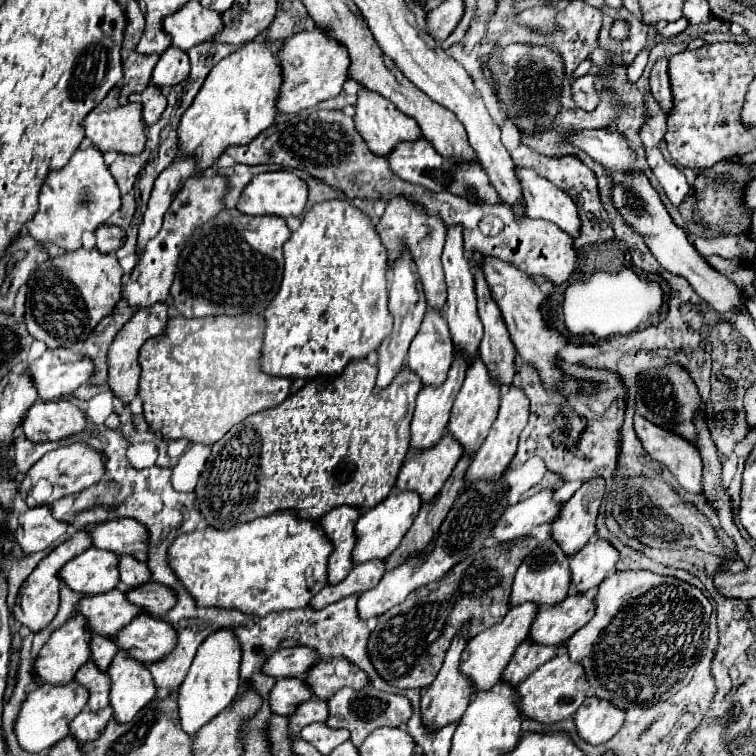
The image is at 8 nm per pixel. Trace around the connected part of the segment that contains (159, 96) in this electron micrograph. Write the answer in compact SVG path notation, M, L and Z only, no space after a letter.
M149 85L143 93L133 93L129 95L129 101L137 101L143 105L143 121L145 125L153 125L161 113L165 111L165 95L161 93L159 87Z

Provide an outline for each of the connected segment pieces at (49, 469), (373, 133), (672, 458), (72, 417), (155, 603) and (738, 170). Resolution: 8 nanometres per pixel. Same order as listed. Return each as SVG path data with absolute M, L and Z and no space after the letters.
M75 443L75 445L59 447L59 449L55 449L55 451L47 453L47 455L43 455L43 457L25 473L25 479L23 479L21 485L19 485L19 493L21 493L23 501L25 501L29 507L33 507L37 501L33 499L31 491L33 491L33 487L35 487L35 483L37 483L39 479L45 479L45 481L49 481L49 483L53 485L53 493L51 493L51 497L49 497L49 501L53 501L53 499L59 499L59 497L63 497L63 495L69 495L69 493L73 495L73 493L79 493L79 491L83 491L83 489L95 485L95 483L103 477L103 473L105 473L105 459L103 459L103 455L101 455L101 453L95 453L95 451L89 449L87 445Z
M361 89L355 109L357 109L357 113L355 113L357 131L361 133L361 137L369 145L369 149L373 149L373 153L377 153L381 157L387 157L389 151L393 151L399 143L403 143L403 141L417 141L421 137L421 129L419 129L417 121L413 117L409 119L405 113L401 113L397 107L393 107L393 103L387 101L379 93Z
M637 413L633 417L633 427L647 455L665 465L677 477L683 489L701 493L703 465L699 451L691 441L685 441L683 437L677 437L675 433L669 433L659 425L653 425Z
M37 401L23 421L25 437L35 443L59 441L71 435L79 435L85 429L85 415L69 401Z
M147 583L135 589L129 589L125 593L125 597L129 597L129 601L133 605L137 605L139 609L143 609L145 613L153 615L153 617L161 617L163 613L167 613L173 607L173 593L171 589L167 589L161 583Z
M721 161L717 165L713 165L711 169L705 169L699 173L697 181L695 181L695 189L693 193L697 195L697 211L693 213L695 219L699 219L703 225L709 225L709 229L713 229L715 233L747 233L749 231L749 213L747 207L741 203L743 197L743 189L749 181L749 171L745 165L737 165L737 163L727 163Z

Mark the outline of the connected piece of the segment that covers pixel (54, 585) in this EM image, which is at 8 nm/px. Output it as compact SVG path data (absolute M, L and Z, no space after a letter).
M77 531L71 535L69 541L65 541L63 545L59 545L57 549L53 549L37 567L35 571L25 579L25 583L21 585L19 589L19 595L17 595L17 601L15 601L15 607L13 607L13 617L29 627L33 633L41 631L45 625L49 625L49 621L55 617L57 613L57 607L59 607L59 589L61 589L61 579L57 577L61 565L65 565L65 561L77 557L81 551L89 549L91 547L91 541L89 541L89 535L87 531Z

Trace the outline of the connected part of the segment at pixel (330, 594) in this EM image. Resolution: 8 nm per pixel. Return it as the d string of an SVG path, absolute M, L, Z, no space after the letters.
M367 561L367 563L359 563L351 569L351 573L337 585L325 585L325 589L321 589L321 593L317 593L317 597L313 597L313 601L309 601L311 609L323 609L329 603L335 603L347 595L361 595L369 589L373 589L379 579L385 573L385 563L383 561Z

